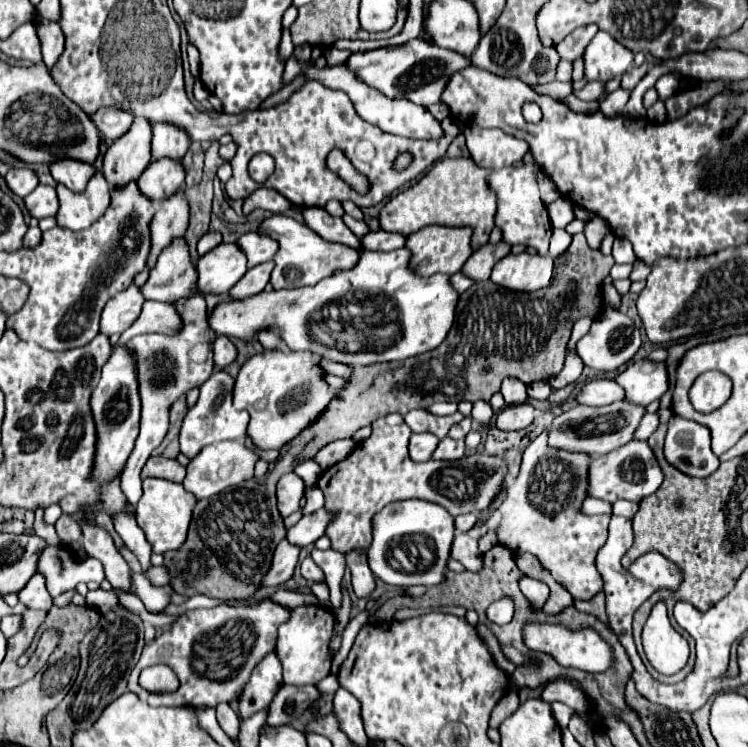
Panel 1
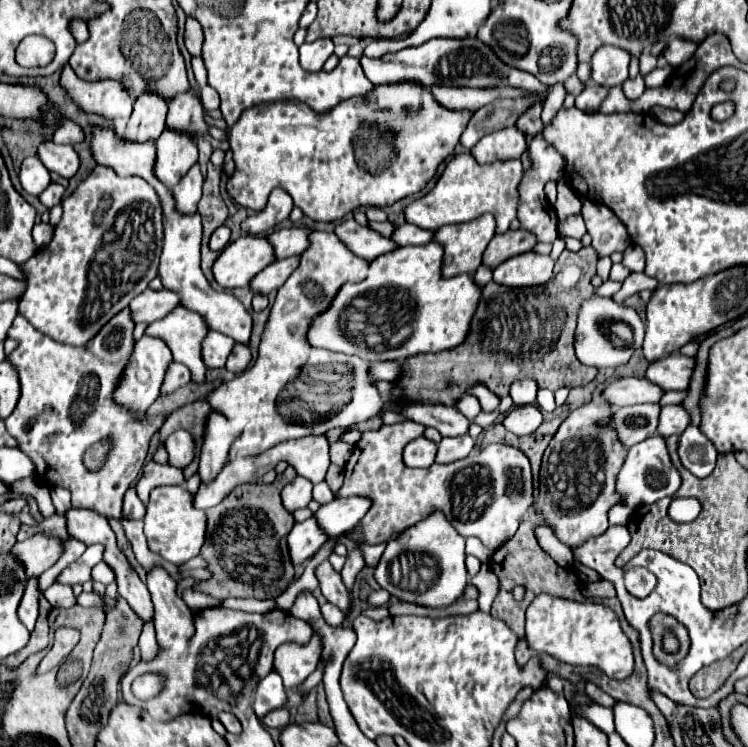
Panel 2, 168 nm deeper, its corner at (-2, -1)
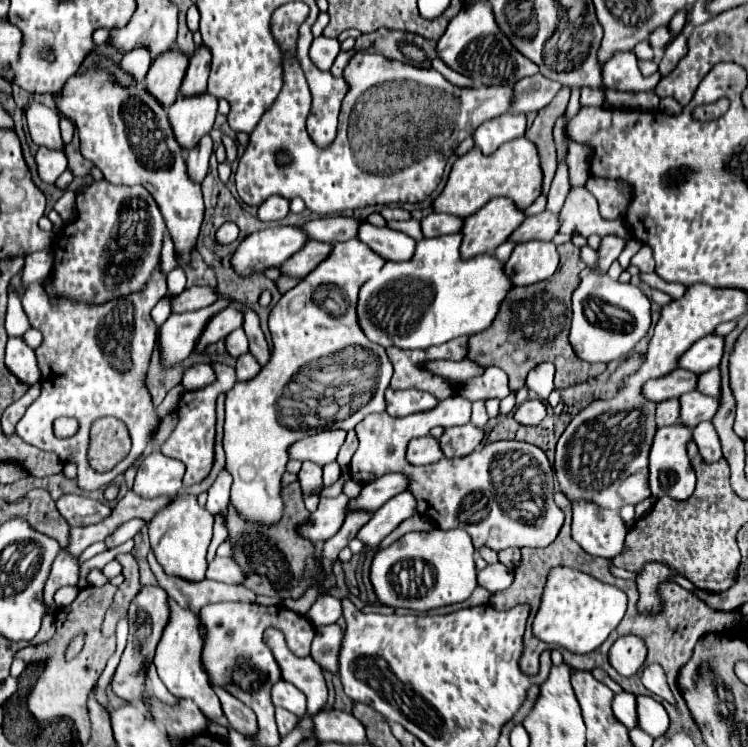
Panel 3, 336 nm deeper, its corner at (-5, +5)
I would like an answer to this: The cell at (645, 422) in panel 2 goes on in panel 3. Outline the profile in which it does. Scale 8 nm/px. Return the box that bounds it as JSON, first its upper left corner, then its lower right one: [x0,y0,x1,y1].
[656,399,680,427]

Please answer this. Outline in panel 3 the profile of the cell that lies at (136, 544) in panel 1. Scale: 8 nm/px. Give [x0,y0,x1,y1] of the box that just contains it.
[154,599,222,719]

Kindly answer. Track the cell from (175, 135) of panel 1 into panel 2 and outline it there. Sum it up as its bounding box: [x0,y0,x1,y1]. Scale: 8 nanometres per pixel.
[165,91,225,139]

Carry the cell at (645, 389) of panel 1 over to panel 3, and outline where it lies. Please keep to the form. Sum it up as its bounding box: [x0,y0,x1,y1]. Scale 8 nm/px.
[680,335,724,373]

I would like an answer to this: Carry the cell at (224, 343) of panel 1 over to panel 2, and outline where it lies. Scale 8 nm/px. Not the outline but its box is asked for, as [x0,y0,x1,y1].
[225,343,251,373]

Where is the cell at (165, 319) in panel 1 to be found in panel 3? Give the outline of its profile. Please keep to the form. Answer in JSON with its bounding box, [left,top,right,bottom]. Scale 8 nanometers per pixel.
[196,305,244,351]

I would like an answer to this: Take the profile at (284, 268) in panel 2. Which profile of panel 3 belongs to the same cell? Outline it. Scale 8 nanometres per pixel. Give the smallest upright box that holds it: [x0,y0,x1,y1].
[280,241,334,277]

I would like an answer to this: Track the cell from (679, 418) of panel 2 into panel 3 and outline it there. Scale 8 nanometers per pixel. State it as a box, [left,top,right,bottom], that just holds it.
[680,391,718,425]

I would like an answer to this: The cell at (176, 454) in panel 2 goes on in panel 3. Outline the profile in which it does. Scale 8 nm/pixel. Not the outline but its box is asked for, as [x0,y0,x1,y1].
[160,363,236,487]

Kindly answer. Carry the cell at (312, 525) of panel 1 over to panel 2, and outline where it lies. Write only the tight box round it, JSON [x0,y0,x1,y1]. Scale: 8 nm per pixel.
[315,497,371,537]

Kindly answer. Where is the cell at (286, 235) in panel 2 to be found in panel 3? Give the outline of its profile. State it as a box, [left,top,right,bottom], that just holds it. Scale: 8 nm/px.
[304,215,362,243]

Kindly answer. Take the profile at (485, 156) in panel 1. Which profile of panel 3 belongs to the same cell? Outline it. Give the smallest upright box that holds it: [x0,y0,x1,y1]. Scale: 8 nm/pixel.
[474,113,526,155]

